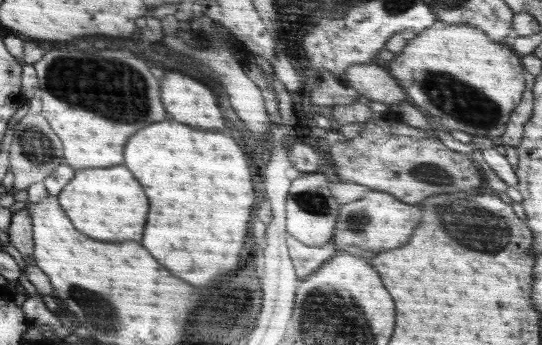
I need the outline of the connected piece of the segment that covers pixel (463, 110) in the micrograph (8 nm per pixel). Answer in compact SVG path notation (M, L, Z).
M435 22L407 41L401 53L394 55L395 57L389 61L388 73L404 91L408 102L425 114L429 112L429 116L435 116L443 126L451 128L449 131L463 131L472 137L491 140L501 137L511 112L521 103L525 92L519 56L511 48L503 46L503 42L491 39L479 27Z

